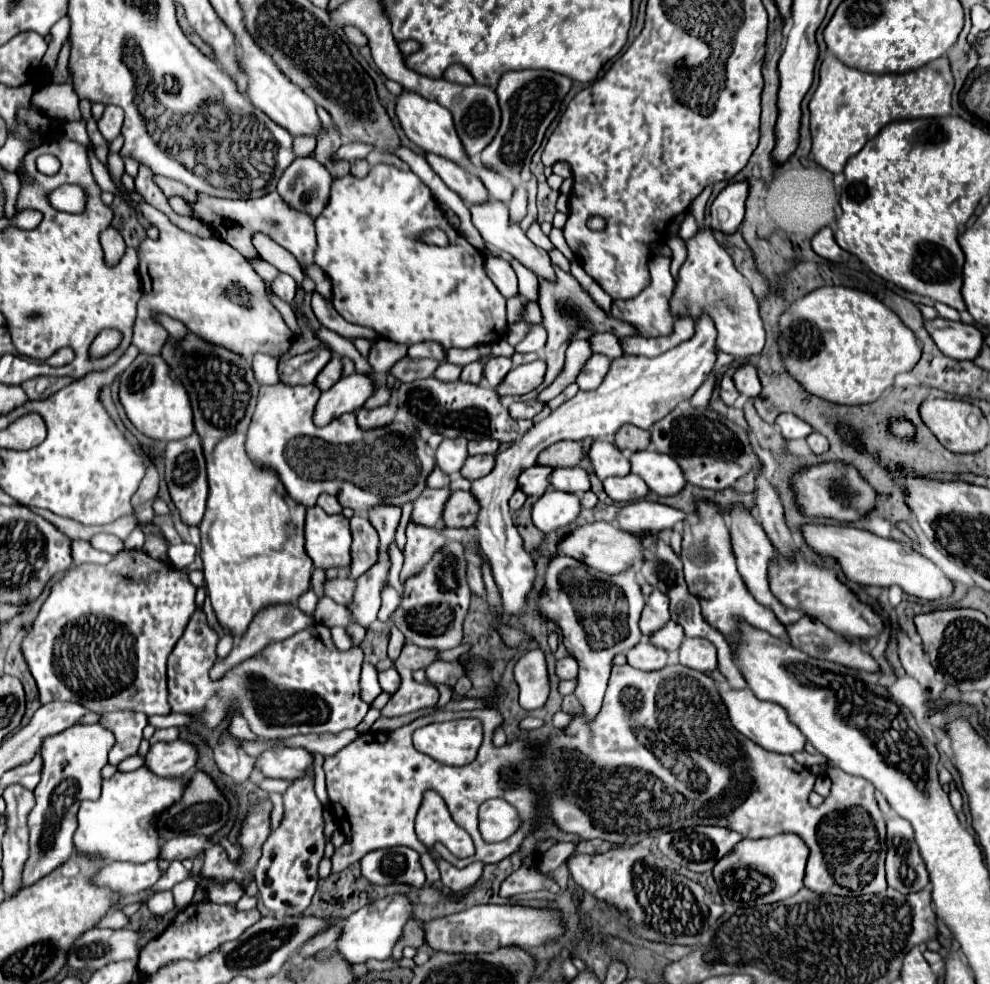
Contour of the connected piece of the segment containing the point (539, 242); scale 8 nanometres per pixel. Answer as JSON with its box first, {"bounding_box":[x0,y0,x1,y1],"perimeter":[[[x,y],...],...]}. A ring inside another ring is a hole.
{"bounding_box":[526,222,554,250],"perimeter":[[[534,222],[534,224],[528,228],[528,232],[526,232],[526,234],[528,234],[528,238],[530,238],[536,246],[540,246],[540,248],[544,248],[544,250],[554,248],[554,246],[552,246],[552,242],[548,240],[548,236],[540,230],[540,224],[538,224],[538,222]]]}

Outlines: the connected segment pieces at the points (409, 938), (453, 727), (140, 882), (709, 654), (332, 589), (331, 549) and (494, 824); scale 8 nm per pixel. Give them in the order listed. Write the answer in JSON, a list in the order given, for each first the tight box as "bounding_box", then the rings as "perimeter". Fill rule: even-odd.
[{"bounding_box":[392,920,426,960],"perimeter":[[[410,920],[410,924],[406,924],[406,934],[400,938],[400,942],[394,946],[394,952],[392,956],[396,960],[400,960],[402,956],[402,950],[404,946],[416,946],[416,948],[422,948],[426,944],[426,934],[424,934],[424,928],[422,928],[424,920]]]},{"bounding_box":[414,718,482,766],"perimeter":[[[472,718],[433,723],[414,732],[414,748],[448,766],[464,766],[472,762],[480,744],[482,724]]]},{"bounding_box":[94,860,166,896],"perimeter":[[[150,860],[144,864],[110,862],[94,876],[94,884],[108,886],[122,896],[128,896],[152,888],[164,874],[166,870],[158,868],[158,860]]]},{"bounding_box":[678,638,716,672],"perimeter":[[[684,638],[678,660],[682,666],[708,672],[716,668],[716,648],[712,642],[702,640],[702,638]]]},{"bounding_box":[324,576,356,606],"perimeter":[[[342,576],[342,578],[334,578],[334,580],[326,580],[324,592],[338,604],[346,606],[346,604],[350,604],[350,600],[354,600],[354,586],[356,586],[356,580]]]},{"bounding_box":[304,506,352,572],"perimeter":[[[314,506],[306,512],[306,526],[304,526],[304,536],[306,536],[306,556],[310,556],[314,568],[322,568],[324,572],[330,568],[338,570],[348,570],[350,568],[350,546],[352,546],[352,532],[350,532],[350,522],[344,514],[326,514],[322,508]]]},{"bounding_box":[478,799,522,843],"perimeter":[[[490,799],[482,803],[478,818],[480,833],[490,843],[509,838],[522,826],[518,810],[502,799]]]}]

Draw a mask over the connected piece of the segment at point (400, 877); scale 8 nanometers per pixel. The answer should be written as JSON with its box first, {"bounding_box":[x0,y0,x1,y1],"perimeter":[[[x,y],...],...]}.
{"bounding_box":[360,846,426,888],"perimeter":[[[406,846],[368,852],[360,860],[360,868],[364,878],[378,886],[390,882],[404,882],[420,888],[426,882],[420,854]]]}

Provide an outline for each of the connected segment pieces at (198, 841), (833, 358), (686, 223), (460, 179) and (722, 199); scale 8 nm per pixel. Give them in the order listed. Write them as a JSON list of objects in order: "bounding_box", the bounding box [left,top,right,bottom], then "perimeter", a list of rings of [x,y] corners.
[{"bounding_box":[160,836,210,860],"perimeter":[[[176,836],[174,840],[168,840],[162,846],[162,856],[160,858],[168,858],[168,860],[194,860],[196,856],[202,856],[206,852],[206,848],[210,846],[210,838],[208,836]]]},{"bounding_box":[780,286,922,404],"perimeter":[[[824,286],[790,304],[780,316],[780,334],[780,350],[788,372],[808,392],[838,404],[870,404],[878,400],[878,396],[892,388],[894,378],[910,372],[922,356],[918,340],[914,340],[910,328],[906,328],[890,308],[868,292],[844,286]]]},{"bounding_box":[677,212,698,240],"perimeter":[[[688,212],[688,214],[686,214],[686,218],[684,218],[684,220],[682,220],[682,224],[680,224],[680,230],[678,231],[677,236],[684,240],[688,240],[697,232],[698,228],[696,228],[696,220],[694,220],[694,216]]]},{"bounding_box":[424,154,488,206],"perimeter":[[[424,154],[426,162],[430,164],[430,168],[442,178],[442,182],[454,190],[456,194],[460,194],[460,198],[470,206],[470,204],[480,204],[488,200],[488,190],[484,188],[484,184],[480,182],[478,176],[470,174],[468,170],[464,170],[462,166],[438,156],[438,154]]]},{"bounding_box":[710,182,748,234],"perimeter":[[[736,182],[726,186],[710,206],[710,226],[722,234],[734,234],[744,220],[744,202],[748,184]]]}]

